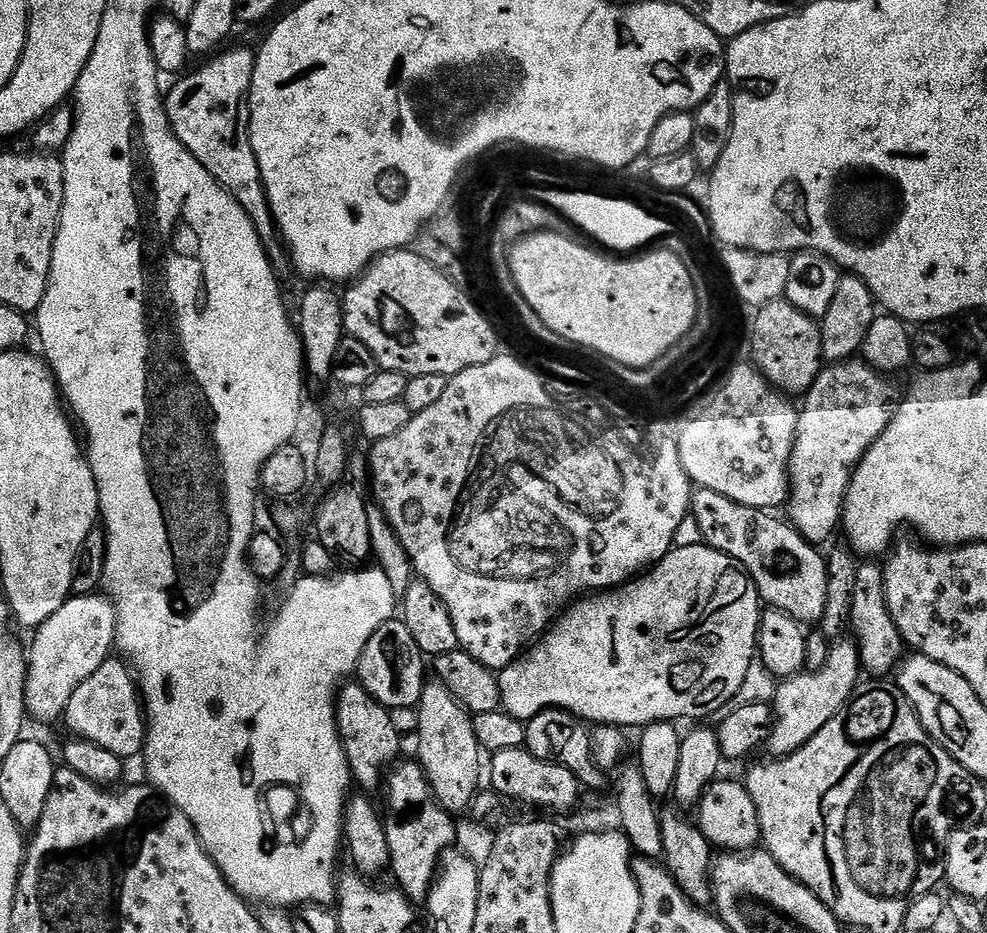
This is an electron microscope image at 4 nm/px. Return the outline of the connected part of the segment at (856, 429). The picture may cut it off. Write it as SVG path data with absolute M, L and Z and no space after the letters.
M853 358L842 364L828 364L818 374L814 386L803 397L804 408L799 409L800 421L792 451L790 469L790 495L786 505L786 516L808 543L824 546L842 524L844 499L856 467L862 458L878 442L878 438L896 417L898 395L887 375L881 374L865 362Z

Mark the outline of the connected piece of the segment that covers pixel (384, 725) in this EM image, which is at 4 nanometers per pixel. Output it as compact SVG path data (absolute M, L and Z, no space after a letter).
M348 682L339 689L336 698L336 729L344 741L346 758L352 767L357 785L379 789L386 767L397 763L400 752L400 732L392 721L393 713L379 704L358 682Z

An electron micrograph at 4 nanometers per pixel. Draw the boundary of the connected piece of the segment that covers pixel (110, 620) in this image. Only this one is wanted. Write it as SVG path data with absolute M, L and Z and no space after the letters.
M104 594L73 595L46 622L35 629L27 649L28 677L24 691L27 711L40 720L59 721L74 690L113 655L116 643L116 606Z

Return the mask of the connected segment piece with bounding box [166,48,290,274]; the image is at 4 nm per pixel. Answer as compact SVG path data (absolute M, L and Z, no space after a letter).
M232 48L223 52L212 58L217 60L204 62L209 64L202 65L197 72L189 71L177 79L181 80L166 96L168 121L172 124L172 133L179 138L184 149L198 158L204 169L240 203L242 210L246 210L254 222L254 230L258 230L268 261L277 273L284 274L290 268L288 249L280 239L280 231L268 205L258 158L248 133L248 95L252 92L256 52L248 48Z

